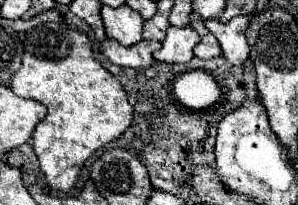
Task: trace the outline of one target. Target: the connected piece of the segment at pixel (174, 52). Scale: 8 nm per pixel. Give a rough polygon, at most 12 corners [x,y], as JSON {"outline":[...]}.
{"outline":[[169,27],[153,57],[187,63],[199,35],[191,27]]}

